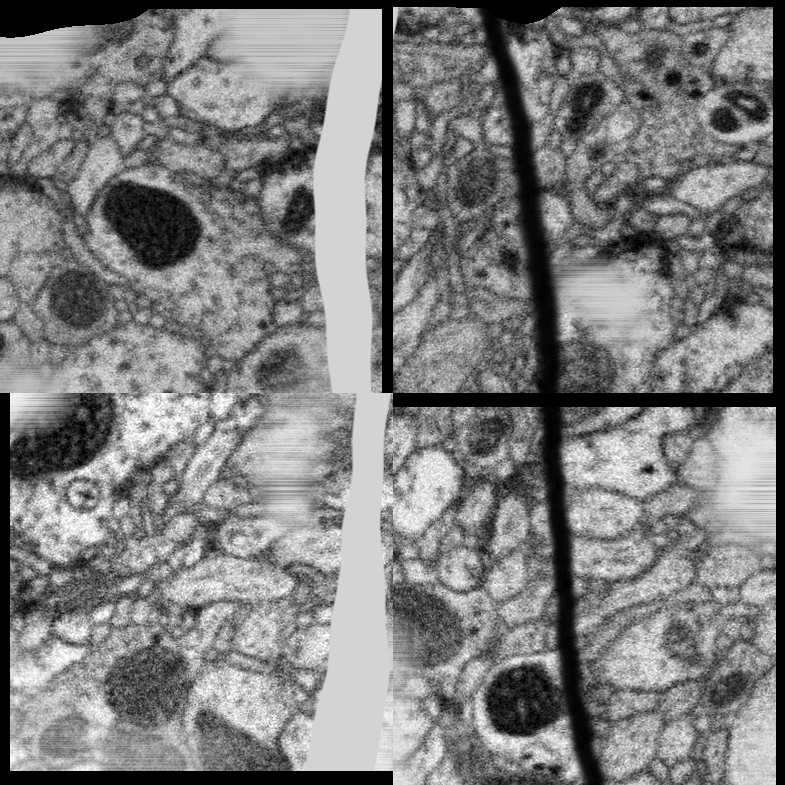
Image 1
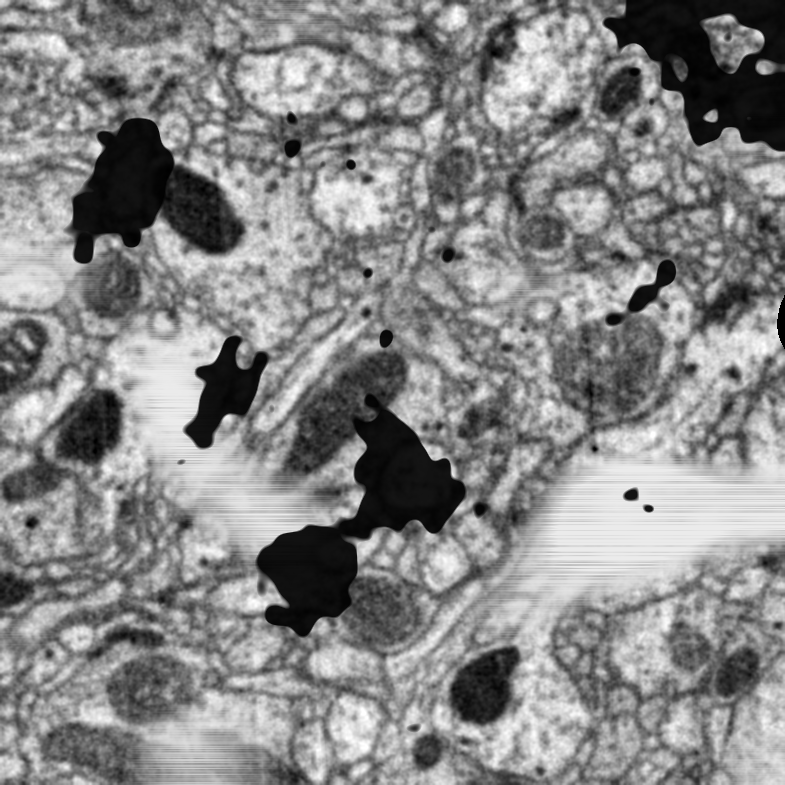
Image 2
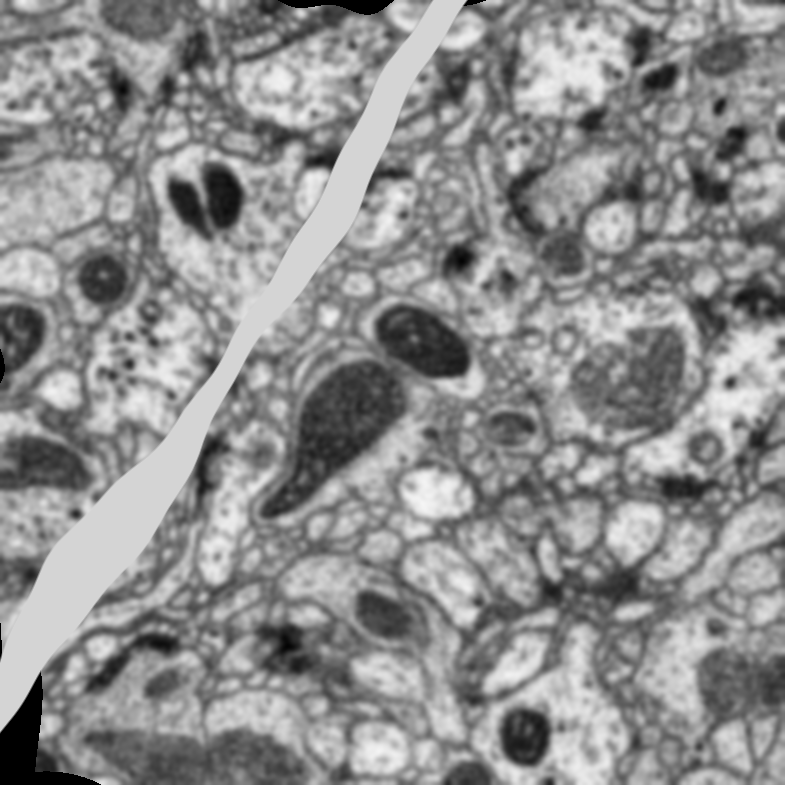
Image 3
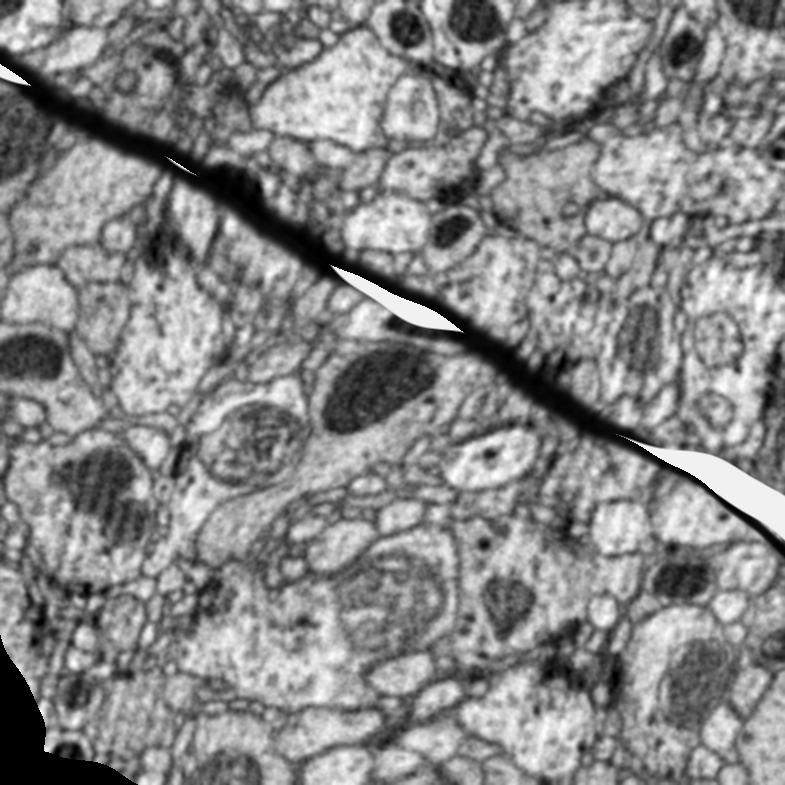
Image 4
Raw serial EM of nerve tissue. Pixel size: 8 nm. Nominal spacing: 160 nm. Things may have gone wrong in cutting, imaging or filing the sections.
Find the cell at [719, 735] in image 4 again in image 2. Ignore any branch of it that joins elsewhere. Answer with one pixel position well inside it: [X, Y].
[682, 731]

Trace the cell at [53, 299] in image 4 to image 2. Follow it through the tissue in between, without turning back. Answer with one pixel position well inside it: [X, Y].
[32, 286]

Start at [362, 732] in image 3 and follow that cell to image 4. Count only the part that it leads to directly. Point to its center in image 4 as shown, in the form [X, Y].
[340, 770]

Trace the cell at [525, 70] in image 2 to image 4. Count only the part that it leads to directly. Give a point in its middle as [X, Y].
[582, 53]

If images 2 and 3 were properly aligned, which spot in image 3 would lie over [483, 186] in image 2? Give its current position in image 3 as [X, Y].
[499, 205]

